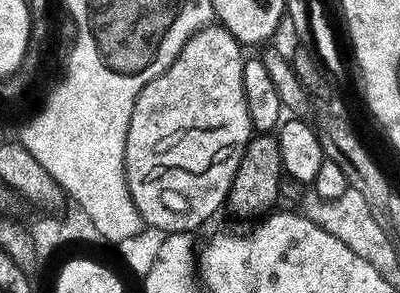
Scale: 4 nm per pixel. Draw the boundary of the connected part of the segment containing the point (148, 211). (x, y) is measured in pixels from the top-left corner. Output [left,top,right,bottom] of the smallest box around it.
[123,24,253,235]

